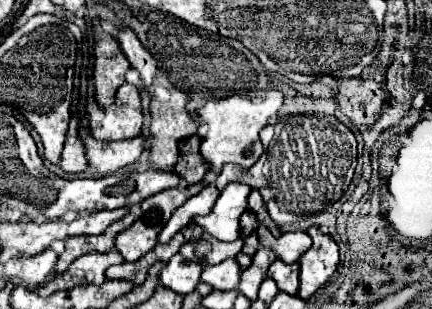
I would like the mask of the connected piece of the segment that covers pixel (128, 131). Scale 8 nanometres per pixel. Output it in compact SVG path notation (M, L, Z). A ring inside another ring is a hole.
M123 84L117 90L115 102L109 108L99 108L93 96L89 96L87 116L89 132L95 140L99 142L131 140L139 134L143 124L139 90L131 84Z

